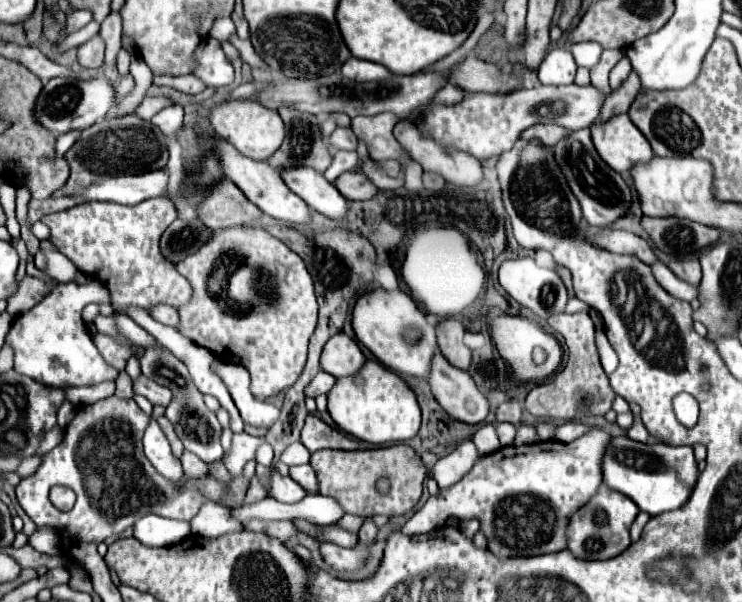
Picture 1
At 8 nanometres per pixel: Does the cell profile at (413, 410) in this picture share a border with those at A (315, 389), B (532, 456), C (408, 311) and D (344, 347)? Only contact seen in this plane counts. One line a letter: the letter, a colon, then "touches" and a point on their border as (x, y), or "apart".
A: touches (331, 387)
B: apart
C: touches (387, 367)
D: touches (355, 373)

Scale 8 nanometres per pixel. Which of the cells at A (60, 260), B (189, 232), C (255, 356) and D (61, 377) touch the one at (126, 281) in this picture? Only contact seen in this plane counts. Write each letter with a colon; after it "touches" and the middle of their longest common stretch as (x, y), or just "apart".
A: touches (65, 256)
B: touches (160, 248)
C: touches (189, 282)
D: touches (104, 285)

